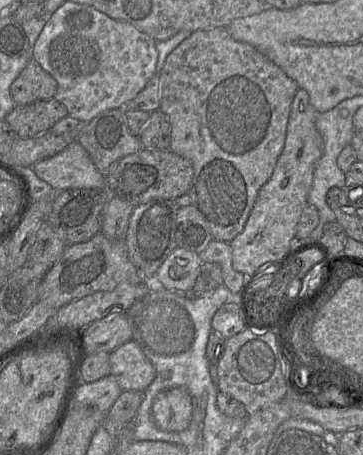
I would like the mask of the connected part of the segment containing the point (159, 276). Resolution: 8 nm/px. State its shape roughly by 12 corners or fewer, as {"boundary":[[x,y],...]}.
{"boundary":[[177,247],[158,268],[154,282],[191,291],[198,254]]}

